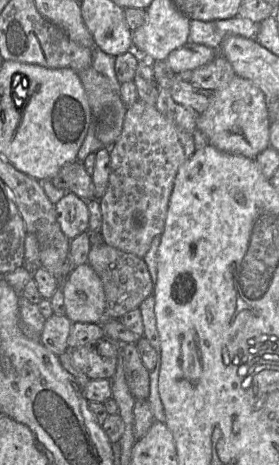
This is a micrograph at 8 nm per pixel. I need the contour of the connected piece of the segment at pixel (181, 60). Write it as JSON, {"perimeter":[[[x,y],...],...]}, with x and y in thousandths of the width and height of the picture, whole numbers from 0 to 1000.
{"perimeter":[[[670,90],[652,101],[620,108],[602,118],[595,135],[631,161],[663,161],[749,135],[778,118],[778,105],[724,95]]]}

